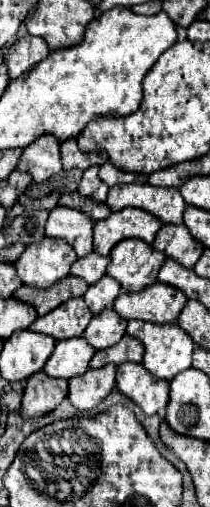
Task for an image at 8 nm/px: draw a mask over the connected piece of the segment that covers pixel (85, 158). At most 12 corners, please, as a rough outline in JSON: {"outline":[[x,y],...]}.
{"outline":[[75,139],[61,143],[65,171],[103,163],[99,153],[79,151]]}

